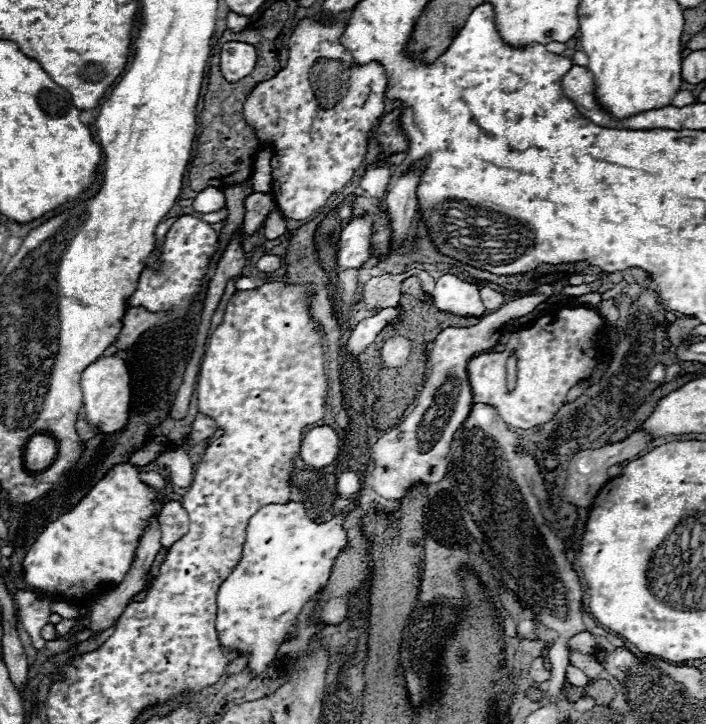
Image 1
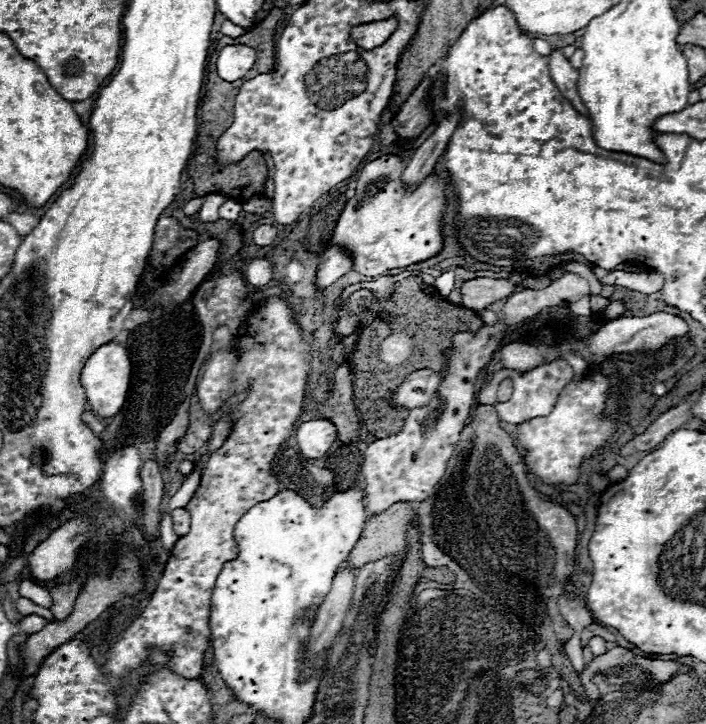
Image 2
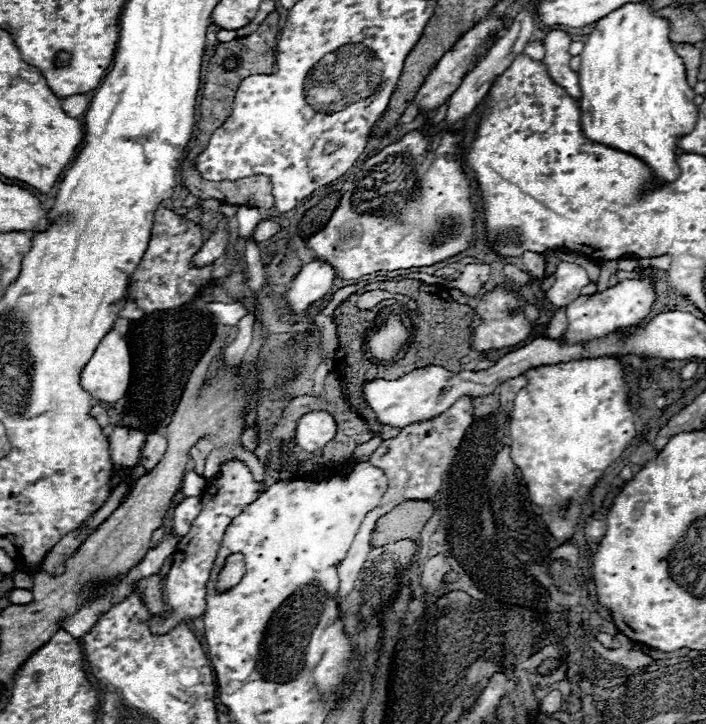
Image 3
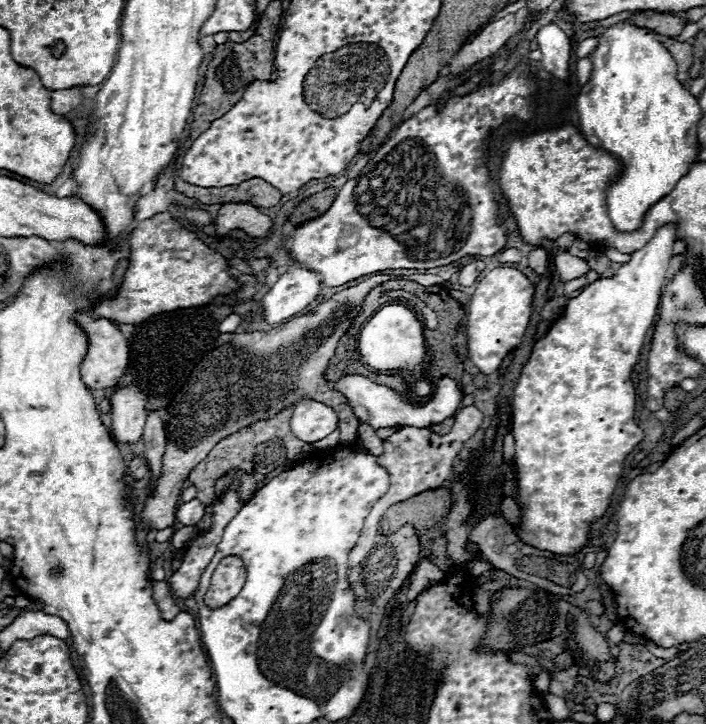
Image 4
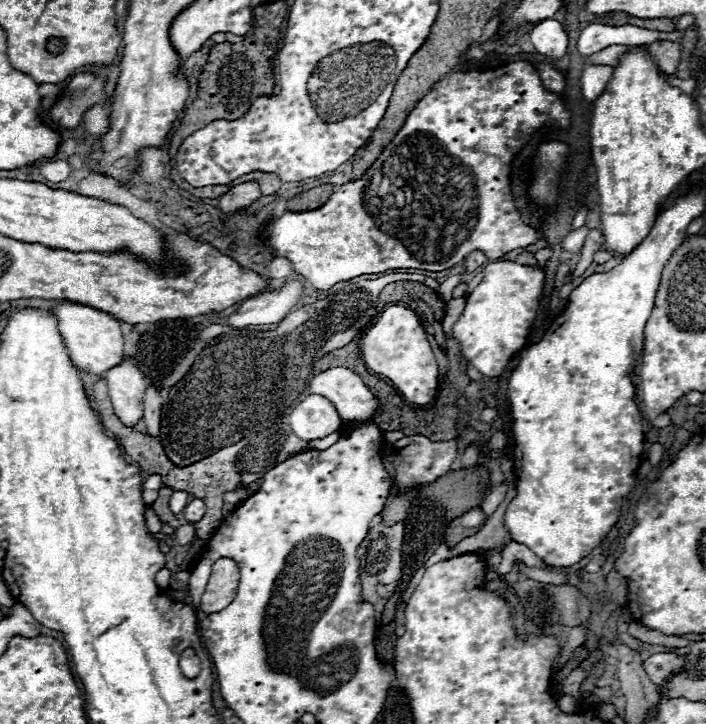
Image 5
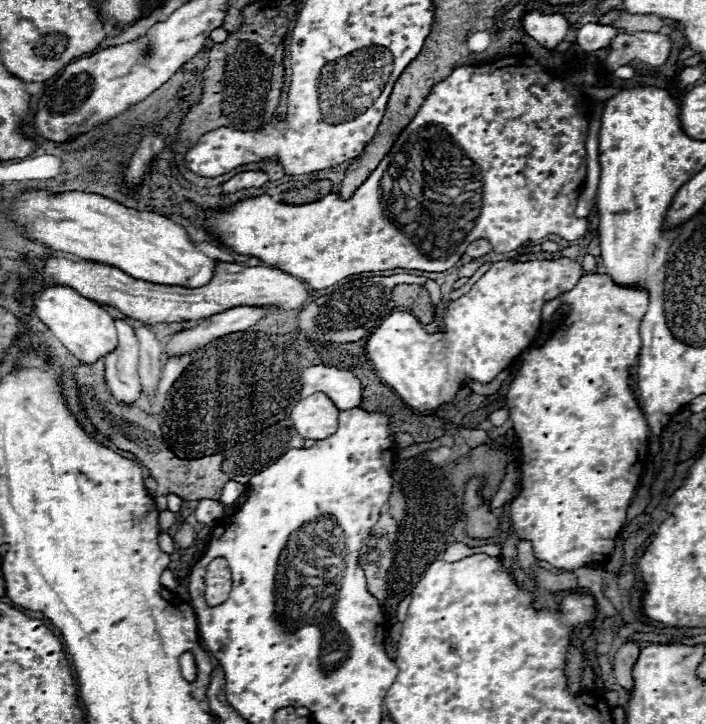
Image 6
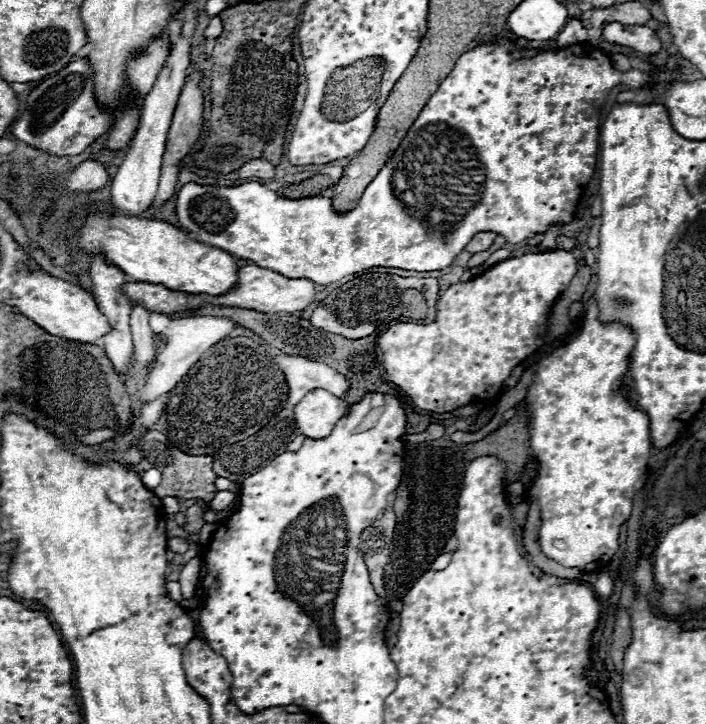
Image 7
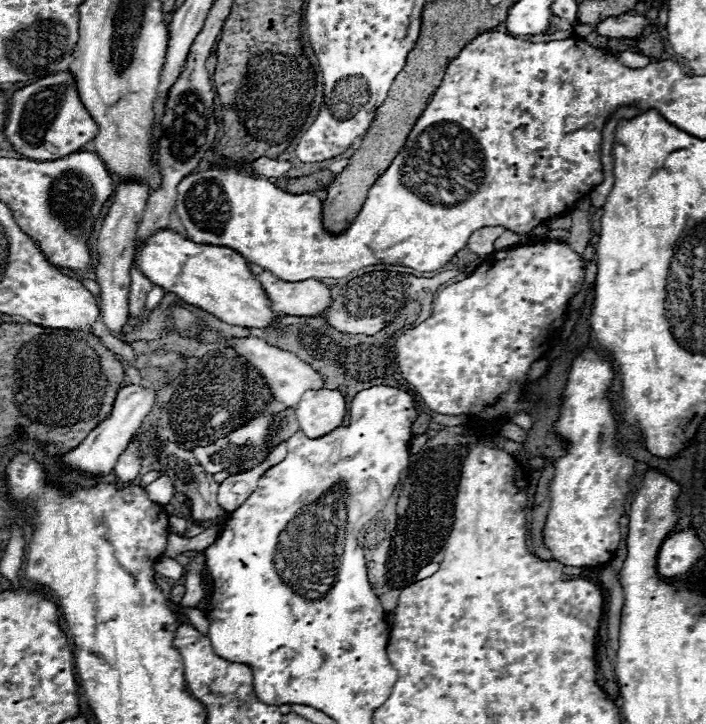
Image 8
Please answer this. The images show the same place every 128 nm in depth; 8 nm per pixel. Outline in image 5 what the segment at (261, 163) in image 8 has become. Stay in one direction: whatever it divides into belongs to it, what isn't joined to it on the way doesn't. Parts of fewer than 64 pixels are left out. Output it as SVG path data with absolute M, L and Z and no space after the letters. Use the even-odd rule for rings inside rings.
M256 182L240 184L220 198L218 208L224 214L234 214L238 210L246 210L254 200L258 200L258 196L260 196L260 188Z

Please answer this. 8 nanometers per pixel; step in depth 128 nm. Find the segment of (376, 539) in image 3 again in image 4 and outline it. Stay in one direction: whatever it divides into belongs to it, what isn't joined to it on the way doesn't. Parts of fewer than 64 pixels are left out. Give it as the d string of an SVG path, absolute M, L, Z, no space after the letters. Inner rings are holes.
M428 490L418 496L412 496L404 502L398 502L386 510L380 520L380 534L394 534L404 524L414 526L418 532L428 530L432 522L442 518L450 510L452 496L450 490Z

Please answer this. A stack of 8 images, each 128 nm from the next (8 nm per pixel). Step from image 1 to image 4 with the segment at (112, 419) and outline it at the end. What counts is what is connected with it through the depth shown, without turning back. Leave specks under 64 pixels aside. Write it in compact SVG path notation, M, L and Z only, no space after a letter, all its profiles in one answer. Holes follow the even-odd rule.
M78 316L78 322L90 336L90 348L88 354L80 366L82 380L88 388L94 390L114 390L122 384L122 378L126 374L128 362L130 362L130 348L126 338L122 336L120 328L116 322L106 320L106 318L90 318L90 316Z

